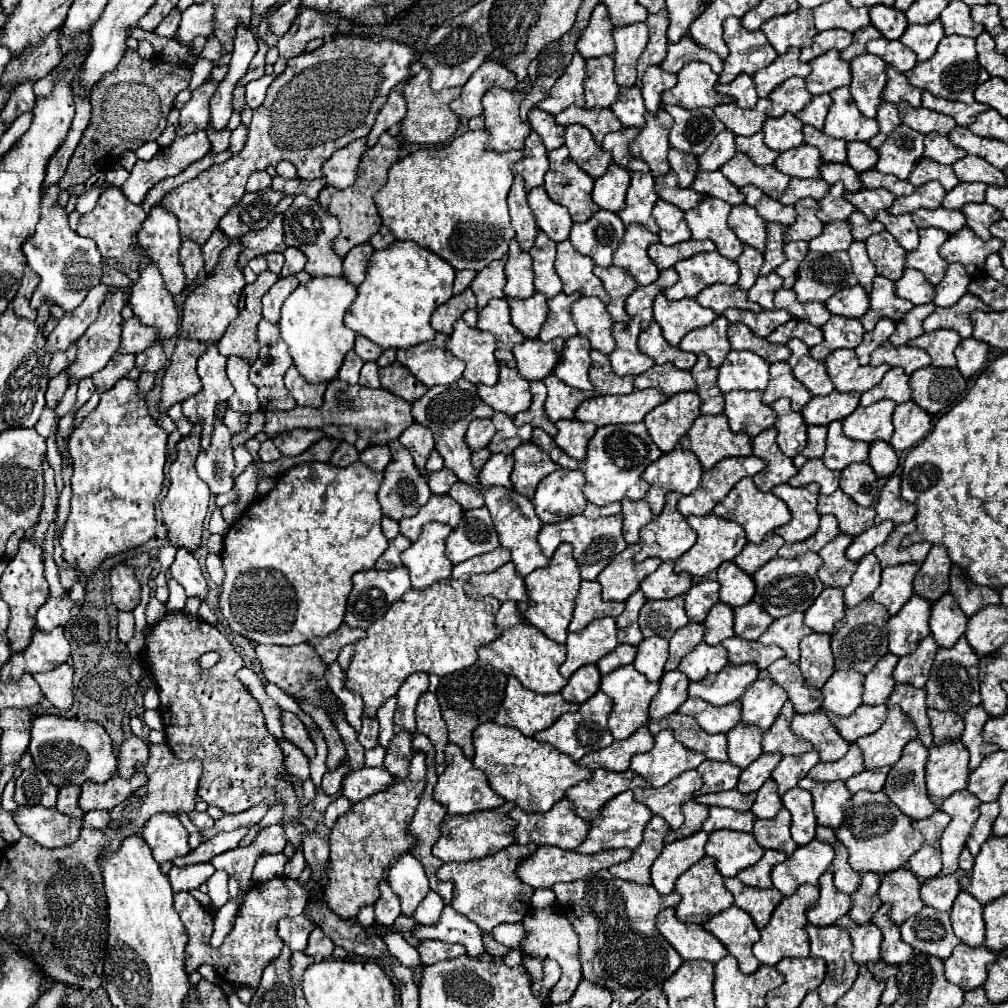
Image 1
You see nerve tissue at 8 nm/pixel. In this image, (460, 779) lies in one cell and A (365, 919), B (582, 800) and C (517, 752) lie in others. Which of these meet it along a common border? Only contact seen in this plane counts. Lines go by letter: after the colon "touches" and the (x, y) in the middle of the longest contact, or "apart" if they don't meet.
A: apart
B: apart
C: touches (487, 780)

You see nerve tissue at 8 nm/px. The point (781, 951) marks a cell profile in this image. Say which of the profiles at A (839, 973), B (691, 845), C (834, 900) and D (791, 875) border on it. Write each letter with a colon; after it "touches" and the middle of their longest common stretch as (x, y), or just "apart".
A: touches (808, 938)
B: apart
C: touches (811, 905)
D: touches (799, 885)

